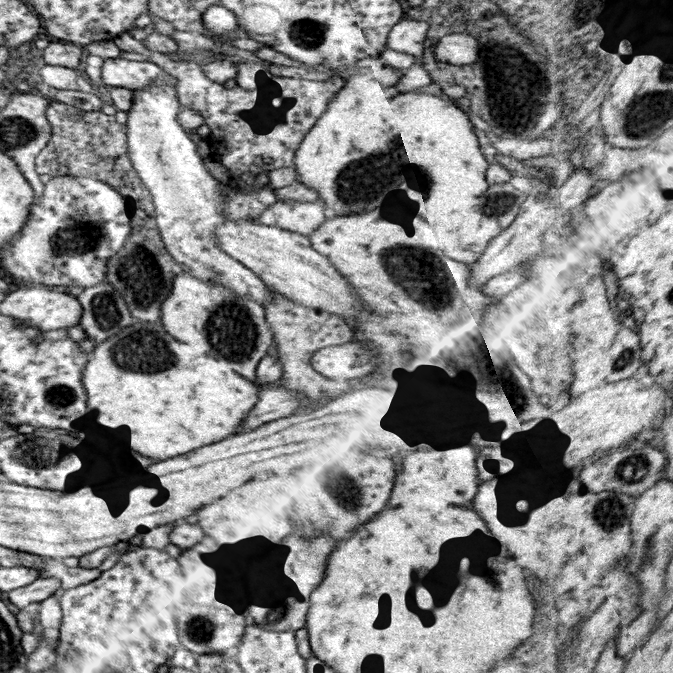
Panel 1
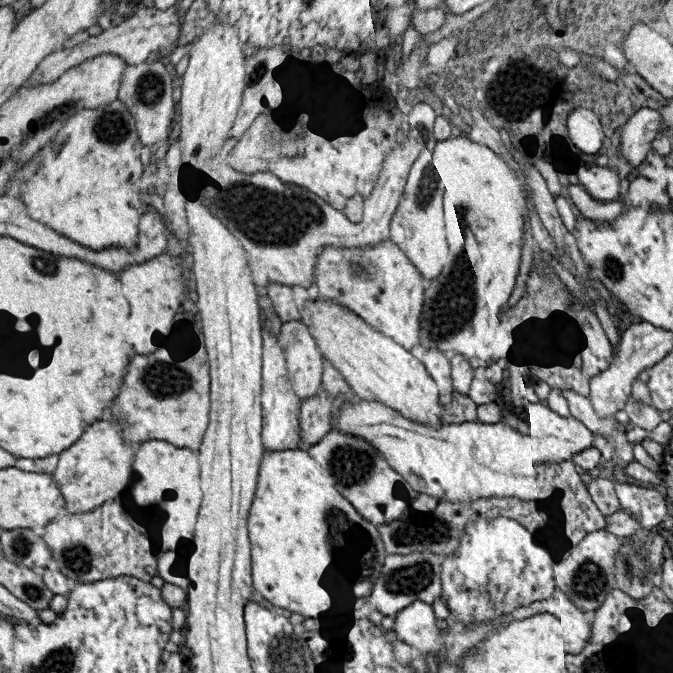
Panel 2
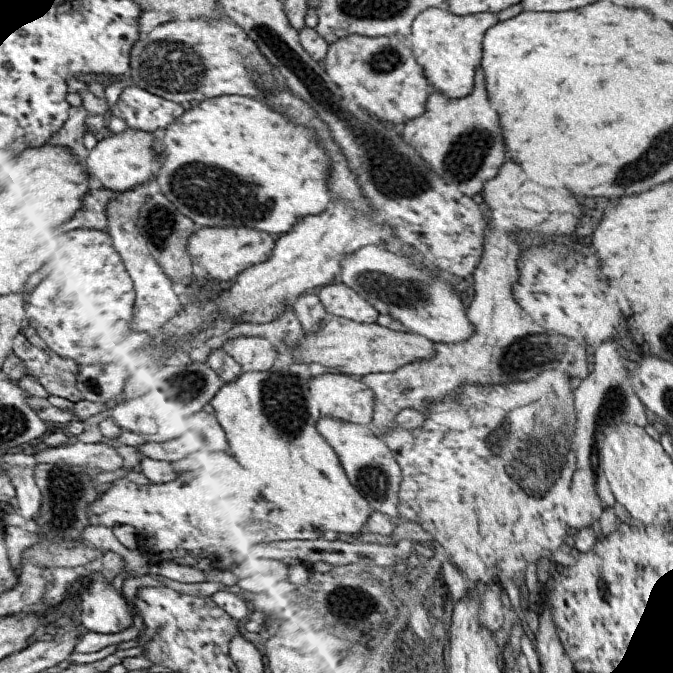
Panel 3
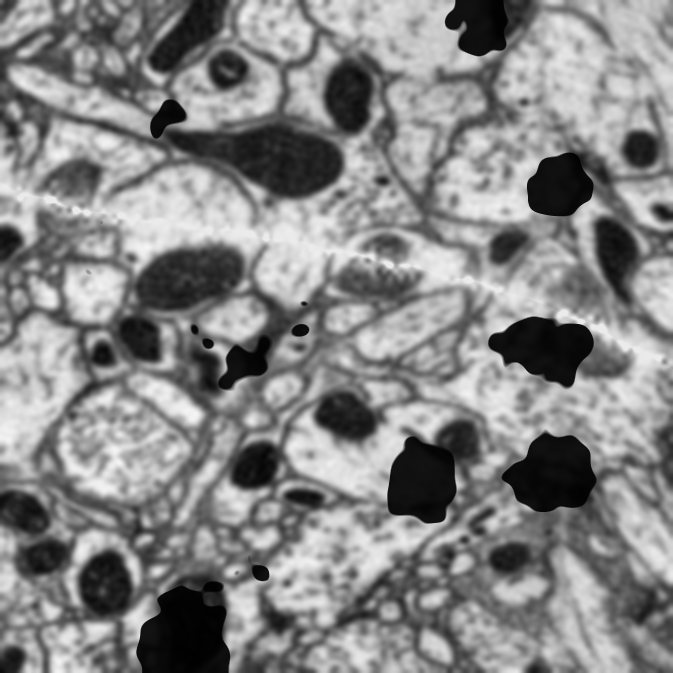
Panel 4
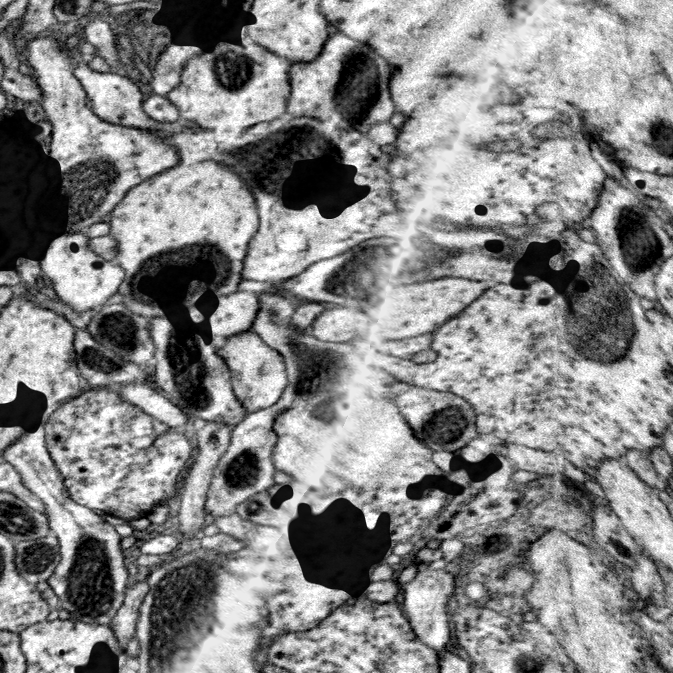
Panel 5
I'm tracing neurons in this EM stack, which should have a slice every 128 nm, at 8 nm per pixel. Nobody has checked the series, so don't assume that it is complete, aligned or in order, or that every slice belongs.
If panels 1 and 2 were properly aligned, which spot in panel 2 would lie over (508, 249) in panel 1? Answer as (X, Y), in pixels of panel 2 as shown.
(389, 178)

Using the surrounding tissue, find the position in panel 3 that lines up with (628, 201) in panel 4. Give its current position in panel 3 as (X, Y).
(656, 378)

